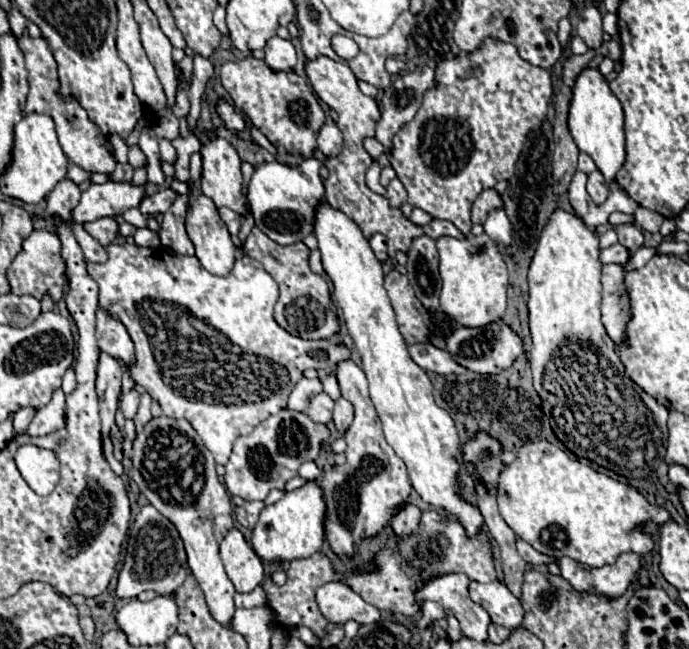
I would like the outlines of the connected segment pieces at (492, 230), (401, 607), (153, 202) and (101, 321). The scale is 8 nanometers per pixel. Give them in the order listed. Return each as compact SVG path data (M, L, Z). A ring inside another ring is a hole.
M496 208L488 214L488 220L484 222L484 232L496 242L496 244L510 244L512 240L512 226L504 212L504 208Z
M430 510L422 514L420 528L414 536L400 542L400 552L394 554L394 542L396 538L388 536L388 546L376 556L376 572L366 574L346 574L346 584L352 586L356 592L364 592L364 600L372 606L376 606L382 612L392 614L404 614L404 616L416 616L418 606L414 602L414 592L432 576L446 574L446 572L464 572L470 576L470 580L476 582L492 582L496 580L494 564L492 564L492 552L488 544L488 534L480 532L476 538L468 538L464 534L464 528L452 518Z
M164 188L164 190L160 190L160 192L152 194L152 196L146 196L138 210L142 214L146 214L146 216L156 216L156 214L166 212L170 208L172 200L174 200L174 192L170 188Z
M104 310L96 312L96 338L102 352L122 358L126 366L134 364L134 344L116 316L110 316Z

